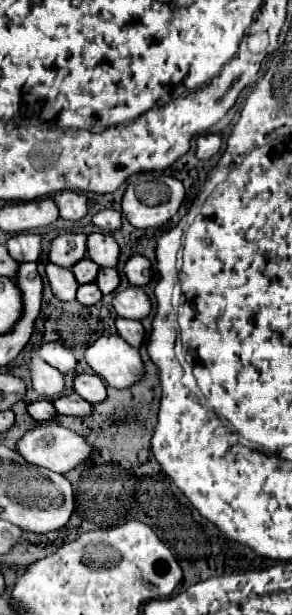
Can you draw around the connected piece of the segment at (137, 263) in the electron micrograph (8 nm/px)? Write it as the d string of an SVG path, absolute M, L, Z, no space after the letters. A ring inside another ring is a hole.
M132 255L126 263L124 263L124 273L126 279L130 281L130 285L146 285L152 279L152 271L150 271L150 261L142 255Z

